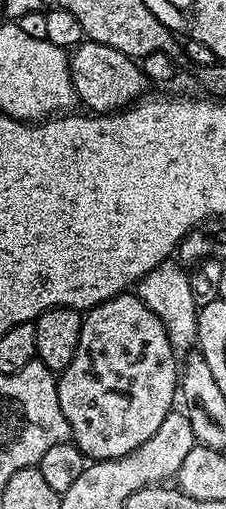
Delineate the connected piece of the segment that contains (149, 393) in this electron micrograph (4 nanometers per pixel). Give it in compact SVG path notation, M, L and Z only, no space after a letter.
M137 293L118 294L112 300L102 302L99 306L93 306L91 310L85 311L80 328L80 344L76 344L76 356L72 356L72 364L68 364L68 368L60 371L56 381L60 412L64 412L64 420L68 420L70 437L74 445L80 448L80 452L86 455L87 459L103 462L109 458L124 456L128 452L140 448L140 444L144 444L144 440L148 440L152 436L152 432L156 432L156 428L160 428L160 424L164 424L164 416L168 416L168 412L175 409L176 395L180 390L180 362L178 366L178 362L174 358L177 358L176 351L172 348L168 332L160 320L160 316L156 316L156 312L152 312L152 308L145 306L138 299Z

